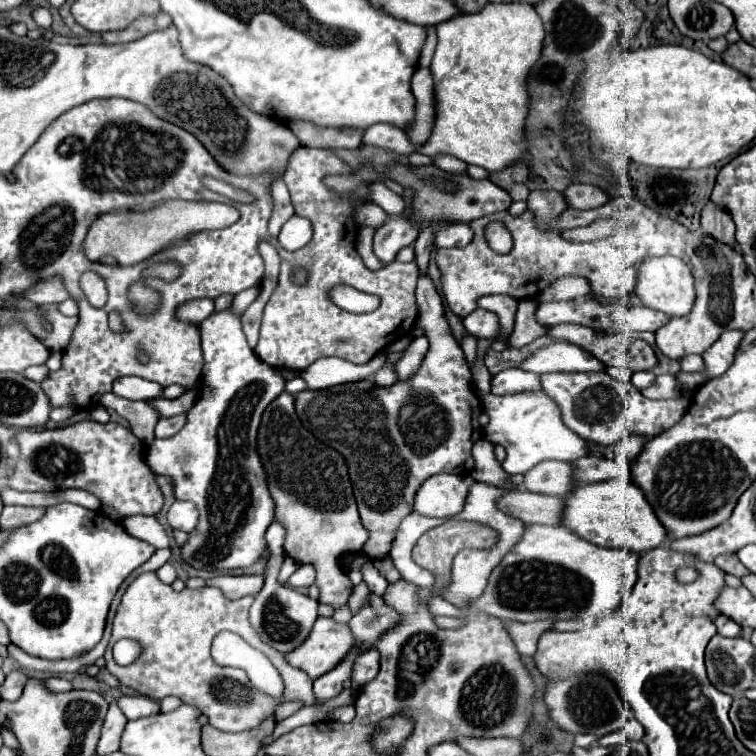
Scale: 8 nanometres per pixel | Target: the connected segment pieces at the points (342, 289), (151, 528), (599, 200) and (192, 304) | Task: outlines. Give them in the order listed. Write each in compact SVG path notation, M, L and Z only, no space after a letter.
M347 285L333 287L331 299L337 307L355 314L372 312L380 305L380 299L377 296L357 291L357 289L347 287Z
M129 516L123 521L123 526L131 536L147 541L157 549L169 547L169 537L155 516Z
M573 183L563 195L573 209L595 209L609 201L609 195L605 191L585 183Z
M201 297L201 299L191 299L191 301L181 303L175 313L177 313L177 319L183 319L187 323L199 325L214 312L214 307L215 303L213 299Z

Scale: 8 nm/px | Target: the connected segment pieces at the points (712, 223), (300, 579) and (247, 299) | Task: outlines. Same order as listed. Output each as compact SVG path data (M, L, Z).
M707 203L705 209L703 209L703 215L701 215L701 229L705 235L713 237L715 241L719 243L725 243L725 245L731 245L731 247L737 247L735 243L735 225L729 217L727 211L715 207L713 203Z
M301 565L291 577L289 577L289 585L291 587L309 587L315 583L315 567L313 565Z
M253 287L253 289L247 289L247 291L241 291L239 295L233 297L233 303L231 303L231 309L237 309L235 315L243 315L245 309L253 303L253 299L259 295L259 289Z

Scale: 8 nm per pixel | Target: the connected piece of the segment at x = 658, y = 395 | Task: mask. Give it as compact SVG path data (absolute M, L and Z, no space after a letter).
M661 375L649 389L645 389L645 397L649 399L667 399L675 397L675 393L679 393L679 381L675 381L673 375Z

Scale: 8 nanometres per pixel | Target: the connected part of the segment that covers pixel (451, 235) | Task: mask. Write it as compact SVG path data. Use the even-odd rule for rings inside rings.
M453 223L441 227L435 237L437 247L467 247L473 241L473 229L467 223Z

